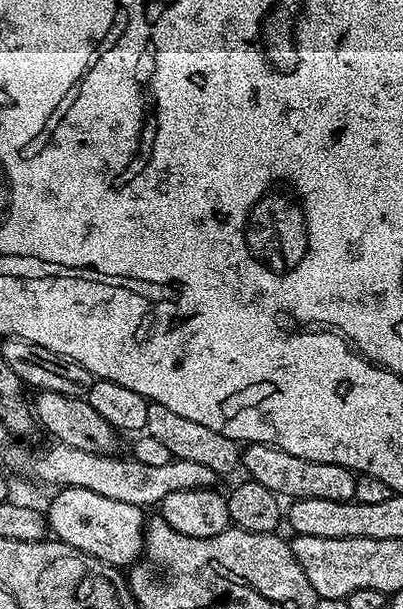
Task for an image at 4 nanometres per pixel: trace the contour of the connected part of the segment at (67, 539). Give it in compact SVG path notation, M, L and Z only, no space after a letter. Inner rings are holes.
M61 487L46 507L48 531L55 539L82 554L90 554L121 570L141 559L144 551L145 509L130 506L130 502L114 502L94 490Z

